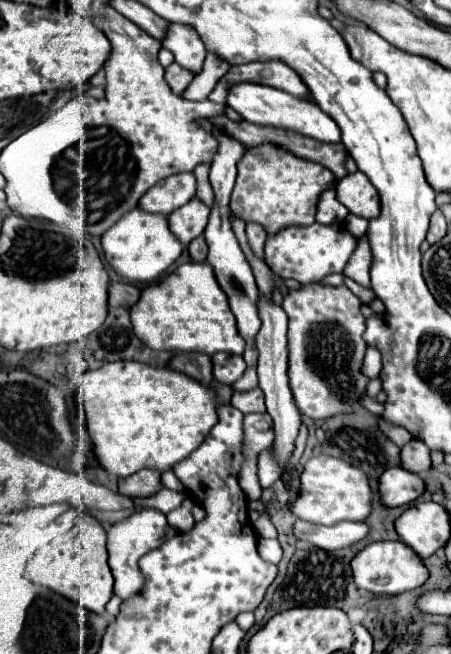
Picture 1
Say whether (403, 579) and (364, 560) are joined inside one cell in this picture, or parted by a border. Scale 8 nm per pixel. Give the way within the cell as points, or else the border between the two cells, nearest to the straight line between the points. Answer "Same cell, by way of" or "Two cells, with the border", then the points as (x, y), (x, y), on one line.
Same cell, by way of (379, 566)

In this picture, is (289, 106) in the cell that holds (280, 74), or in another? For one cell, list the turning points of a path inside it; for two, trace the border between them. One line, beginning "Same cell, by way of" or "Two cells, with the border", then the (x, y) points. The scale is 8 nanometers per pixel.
Two cells, with the border (226, 104), (229, 89), (239, 83), (268, 85), (275, 89), (282, 89), (285, 93), (290, 93), (299, 99), (312, 100)

